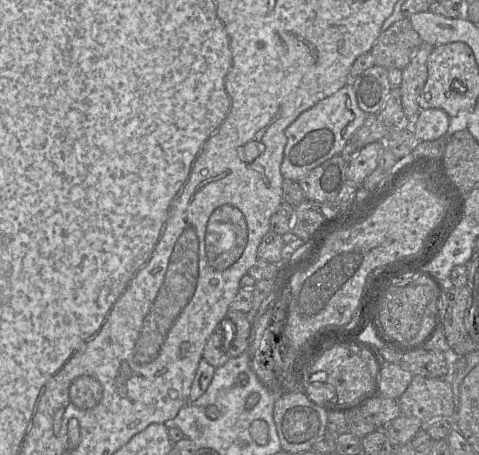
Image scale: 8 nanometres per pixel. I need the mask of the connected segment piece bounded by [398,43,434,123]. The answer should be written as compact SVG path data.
M423 43L410 63L402 70L402 82L398 88L401 95L405 117L416 123L421 111L418 105L419 96L427 82L427 60L434 46Z

